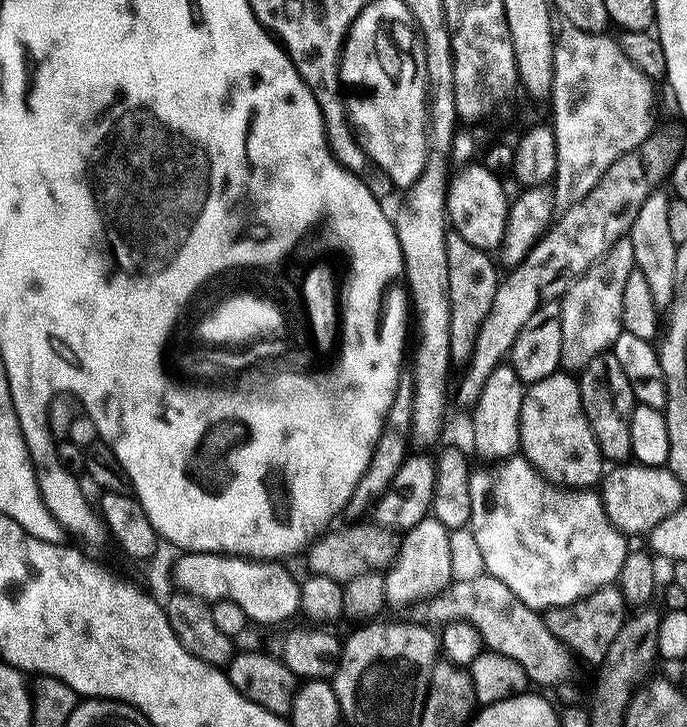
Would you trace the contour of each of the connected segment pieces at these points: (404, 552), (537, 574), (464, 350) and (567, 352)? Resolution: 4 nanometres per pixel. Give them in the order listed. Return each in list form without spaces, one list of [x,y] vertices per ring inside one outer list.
[[[431,518],[418,522],[403,533],[400,548],[396,551],[390,567],[384,572],[389,605],[407,605],[421,598],[431,598],[452,583],[452,536],[453,533],[446,526],[442,526],[442,522]]]
[[[522,454],[493,463],[485,472],[473,471],[470,478],[470,533],[480,551],[483,571],[506,582],[526,606],[537,610],[561,608],[581,600],[599,588],[607,588],[619,577],[622,562],[630,551],[629,537],[612,524],[604,509],[601,493],[553,484]]]
[[[449,231],[446,238],[446,266],[450,286],[448,301],[450,302],[450,354],[453,361],[471,361],[472,351],[478,342],[478,330],[482,330],[482,322],[486,322],[486,314],[490,314],[490,306],[494,306],[494,294],[502,279],[496,273],[493,257],[483,252],[478,246],[470,246],[462,234]]]
[[[616,238],[600,260],[568,287],[559,301],[562,322],[560,363],[565,369],[582,370],[594,357],[603,356],[611,349],[622,331],[622,289],[635,268],[634,246],[626,238]]]

